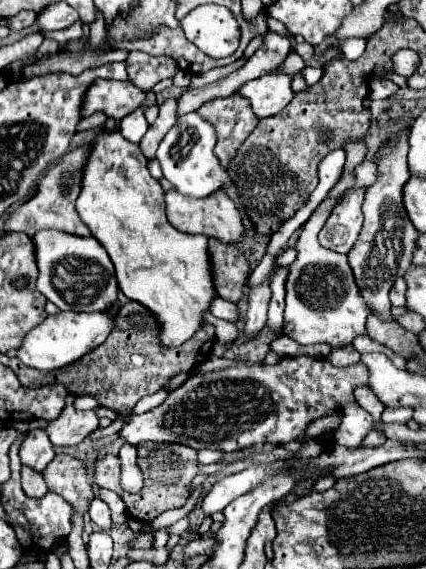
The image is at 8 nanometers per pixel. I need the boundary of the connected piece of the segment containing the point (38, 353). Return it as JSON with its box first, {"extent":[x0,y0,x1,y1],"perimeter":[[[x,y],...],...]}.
{"extent":[16,311,116,371],"perimeter":[[[60,311],[56,315],[48,315],[40,325],[36,325],[22,341],[22,345],[18,347],[16,357],[32,367],[32,369],[40,369],[40,371],[54,371],[60,367],[66,367],[74,361],[78,361],[80,357],[88,355],[90,351],[94,351],[96,347],[100,347],[106,337],[114,331],[116,323],[108,313],[76,313],[76,311]]]}

